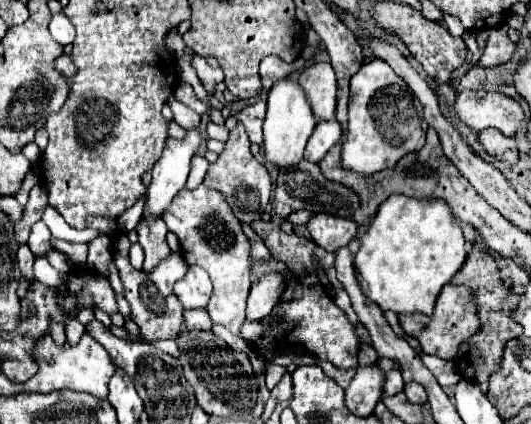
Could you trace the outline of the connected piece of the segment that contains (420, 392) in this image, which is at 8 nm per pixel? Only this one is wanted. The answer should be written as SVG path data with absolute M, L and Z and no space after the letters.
M406 384L404 386L404 394L410 402L414 404L426 404L426 388L422 384Z

